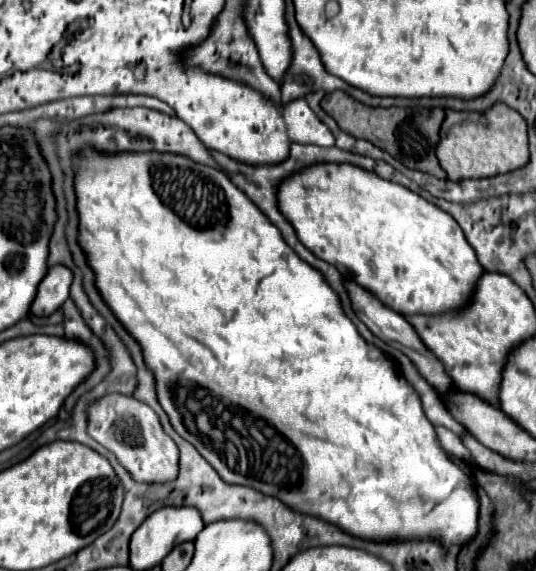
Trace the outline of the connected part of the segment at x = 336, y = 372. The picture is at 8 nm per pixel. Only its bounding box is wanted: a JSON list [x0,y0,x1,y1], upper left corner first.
[74,146,478,546]

